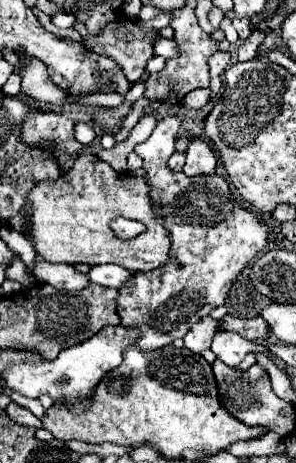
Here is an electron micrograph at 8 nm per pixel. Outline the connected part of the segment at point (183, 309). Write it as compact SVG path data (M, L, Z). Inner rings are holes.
M177 117L163 119L157 123L153 135L135 147L135 153L143 157L153 209L163 217L163 227L171 239L169 261L163 267L133 273L119 287L117 313L121 325L141 327L141 343L137 343L141 351L153 351L169 345L177 337L185 337L197 321L223 305L239 273L253 263L269 243L267 225L235 201L225 177L217 173L187 177L167 167L167 159L175 151L175 133L179 133L179 129L181 121Z

